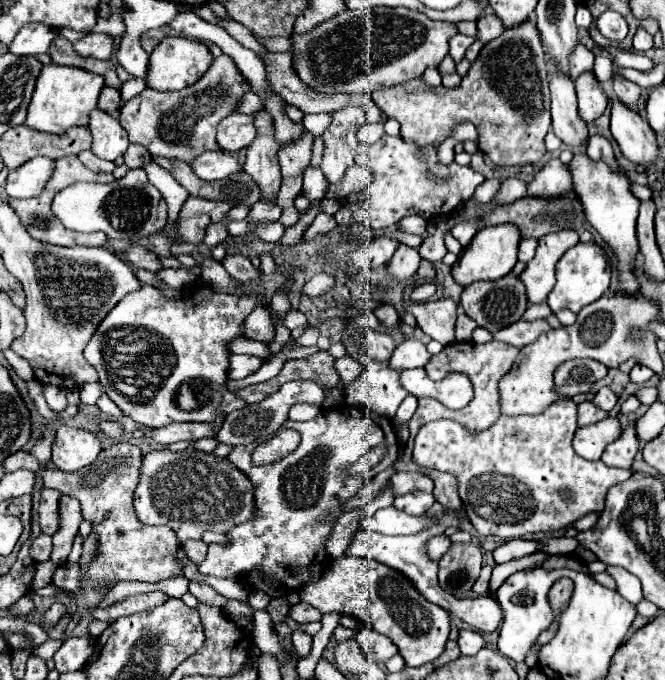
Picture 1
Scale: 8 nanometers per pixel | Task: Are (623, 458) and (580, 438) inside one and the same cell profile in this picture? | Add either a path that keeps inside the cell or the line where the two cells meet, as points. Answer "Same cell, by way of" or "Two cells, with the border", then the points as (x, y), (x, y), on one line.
Two cells, with the border (601, 460), (602, 454), (604, 453), (606, 446), (608, 446), (608, 444), (612, 444), (613, 441), (616, 441), (621, 436), (623, 429)

